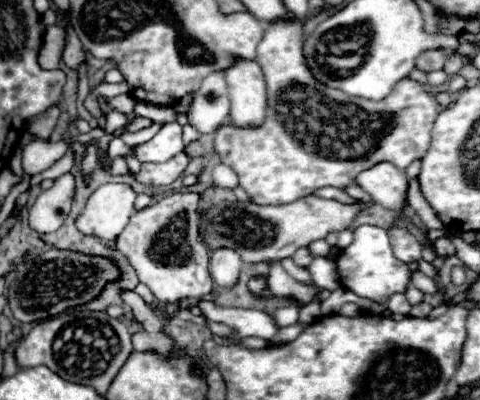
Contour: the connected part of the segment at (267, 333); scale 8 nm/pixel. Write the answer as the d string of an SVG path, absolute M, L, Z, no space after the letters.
M201 302L199 308L209 322L223 322L229 328L235 328L239 336L261 336L271 340L279 326L275 318L263 310L245 310L245 308L221 308L213 302Z

